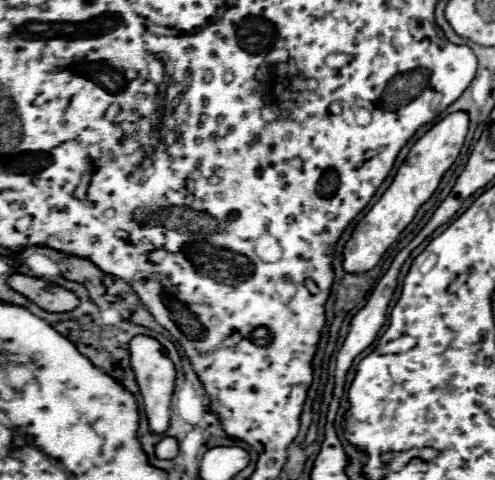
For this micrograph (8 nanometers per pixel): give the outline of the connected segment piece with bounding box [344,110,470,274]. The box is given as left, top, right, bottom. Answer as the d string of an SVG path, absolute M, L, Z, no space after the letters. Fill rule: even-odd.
M452 112L446 118L442 118L438 124L434 124L408 152L404 164L400 166L398 174L394 176L390 188L382 194L382 198L372 206L372 210L358 222L358 226L352 232L352 238L346 244L344 250L344 268L348 272L368 272L372 270L382 254L390 248L390 244L402 234L402 230L412 222L418 208L434 194L438 188L444 172L454 164L454 160L460 154L460 148L464 144L466 132L470 126L468 112Z

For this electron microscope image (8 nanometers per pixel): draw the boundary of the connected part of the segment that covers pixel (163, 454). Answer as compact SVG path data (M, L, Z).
M164 436L156 446L156 456L160 459L173 459L178 454L178 440L174 436Z

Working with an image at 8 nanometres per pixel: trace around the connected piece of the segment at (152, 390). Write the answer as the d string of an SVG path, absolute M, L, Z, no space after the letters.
M134 336L130 340L130 360L132 360L132 370L136 372L136 380L142 392L144 400L144 412L150 422L150 430L154 434L166 432L170 424L170 404L172 404L172 394L174 394L174 384L176 384L176 368L170 360L170 356L164 352L162 344L152 338L152 336Z

